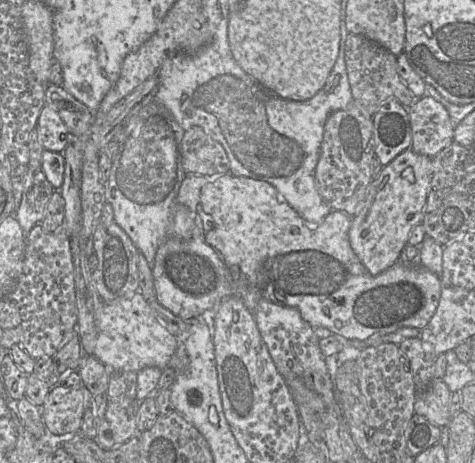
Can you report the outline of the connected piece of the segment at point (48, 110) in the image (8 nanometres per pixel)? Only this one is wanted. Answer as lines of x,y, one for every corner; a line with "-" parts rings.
46,104
39,115
36,131
45,150
59,153
63,153
71,136
59,114

